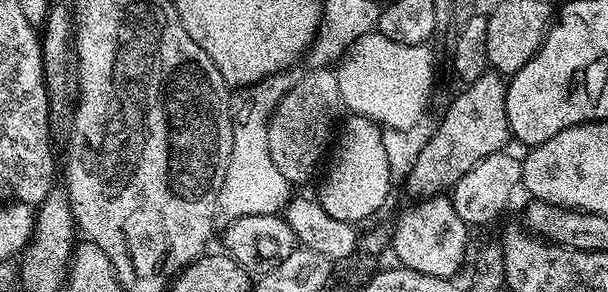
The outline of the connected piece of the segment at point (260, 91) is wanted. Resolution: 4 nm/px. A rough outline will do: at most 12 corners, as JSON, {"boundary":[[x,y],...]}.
{"boundary":[[276,72],[244,89],[217,199],[226,221],[278,215],[291,185],[271,162],[269,120],[299,82]]}

